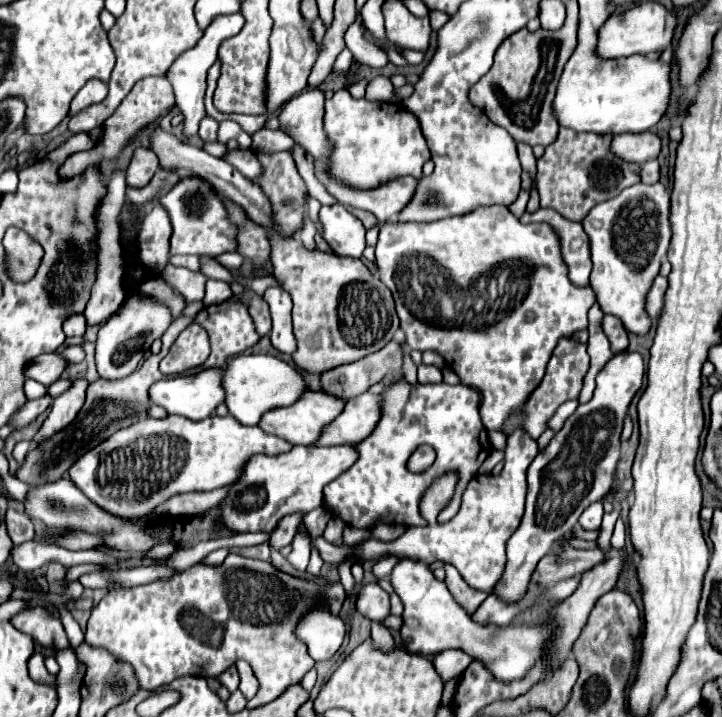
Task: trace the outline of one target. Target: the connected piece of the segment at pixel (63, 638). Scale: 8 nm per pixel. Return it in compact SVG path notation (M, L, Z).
M34 606L34 608L28 608L26 612L16 614L14 626L30 634L34 640L38 640L46 648L52 648L52 650L70 648L62 620L58 616L48 614L48 610L44 610L42 606Z

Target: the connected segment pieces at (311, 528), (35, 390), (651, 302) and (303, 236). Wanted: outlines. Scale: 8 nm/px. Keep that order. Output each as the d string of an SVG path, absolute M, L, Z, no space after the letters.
M320 506L320 508L316 508L316 510L312 510L312 512L308 512L306 516L304 516L304 524L306 524L306 528L308 528L308 532L312 534L312 536L322 536L322 532L324 532L324 528L326 528L326 522L332 518L332 514L328 514L326 510L324 510L324 506Z
M26 378L26 382L24 382L24 394L26 394L30 400L34 400L34 398L46 394L46 386L42 386L42 384L36 382L36 380L28 380L28 378Z
M656 276L654 278L654 282L652 282L652 286L650 286L648 294L646 294L646 306L644 306L646 314L650 318L658 318L660 316L660 306L664 304L666 286L668 286L668 282L666 282L664 276Z
M306 216L306 218L304 218L304 228L302 228L302 232L300 232L300 240L302 240L302 244L304 244L308 250L314 250L314 248L316 248L314 234L316 234L316 228L314 228L312 220Z

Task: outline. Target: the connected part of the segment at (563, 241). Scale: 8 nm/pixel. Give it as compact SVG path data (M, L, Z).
M538 208L536 212L524 212L520 220L524 224L530 224L530 222L550 224L554 228L554 232L560 236L560 250L562 250L562 258L568 266L570 282L576 286L588 284L592 260L588 256L588 236L582 230L580 222L566 220L556 210L550 210L550 208Z

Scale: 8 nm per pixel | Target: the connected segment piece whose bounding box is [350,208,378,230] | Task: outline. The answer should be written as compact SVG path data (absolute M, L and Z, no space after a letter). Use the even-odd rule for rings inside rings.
M350 208L350 212L364 224L364 228L366 230L370 230L370 228L374 228L376 224L378 224L378 220L376 220L376 216L372 214L372 212L366 212L366 210L358 210L358 208Z

